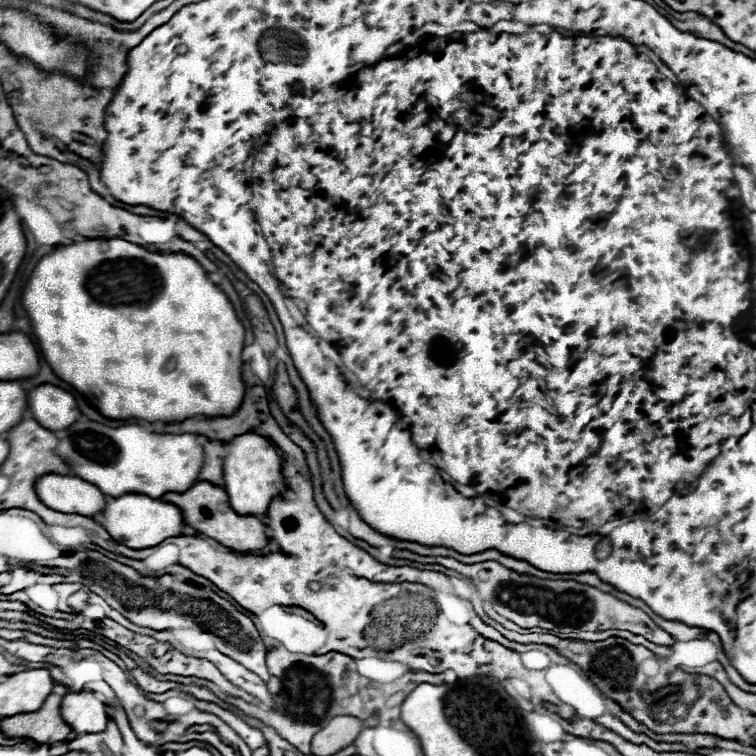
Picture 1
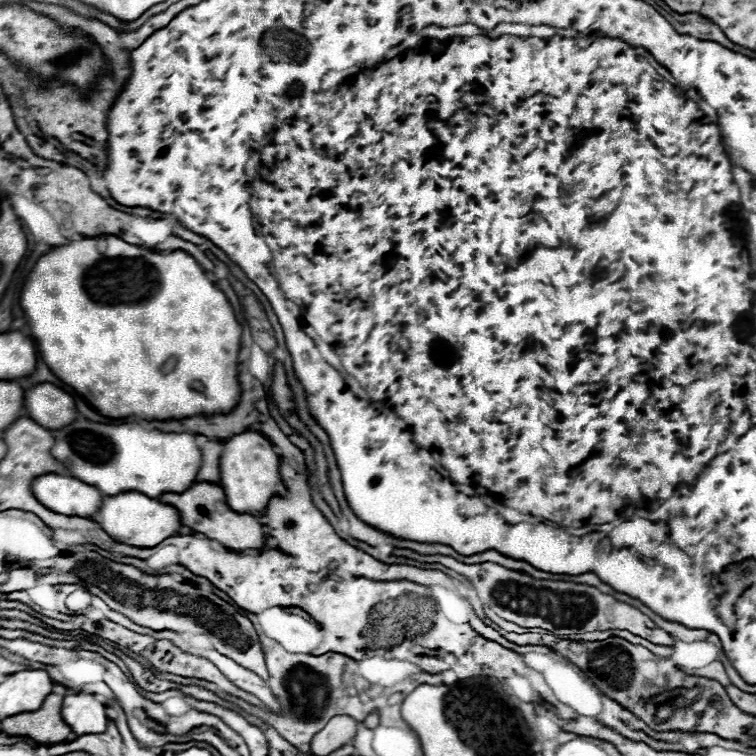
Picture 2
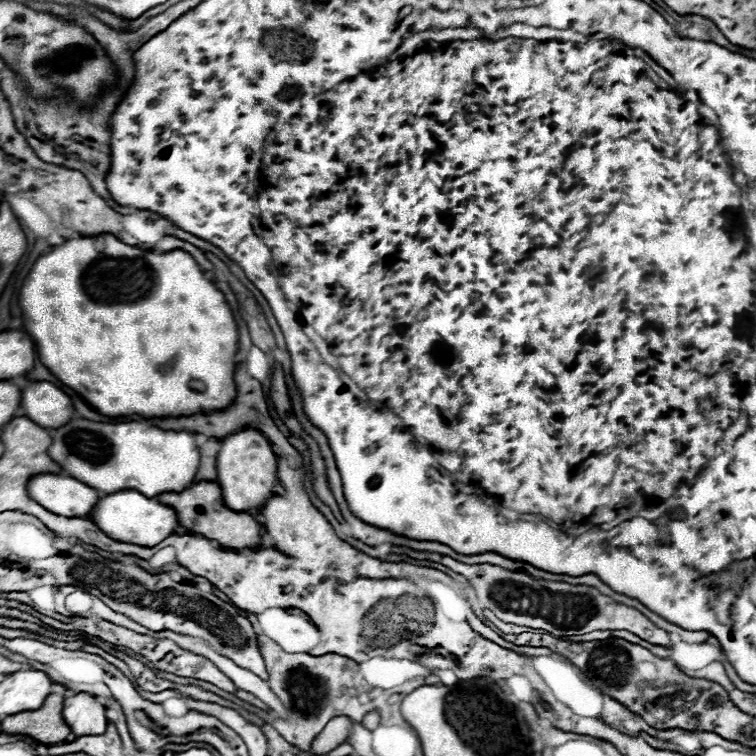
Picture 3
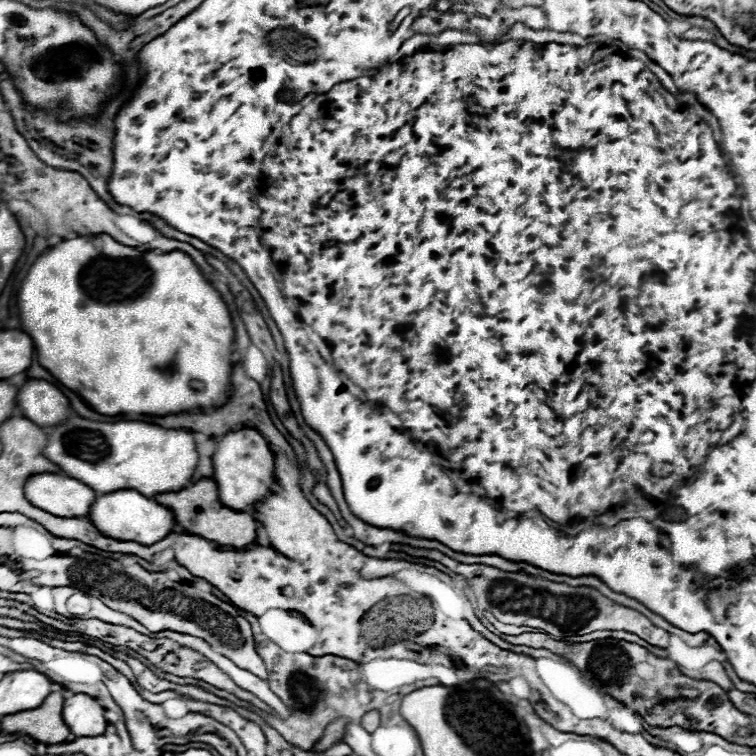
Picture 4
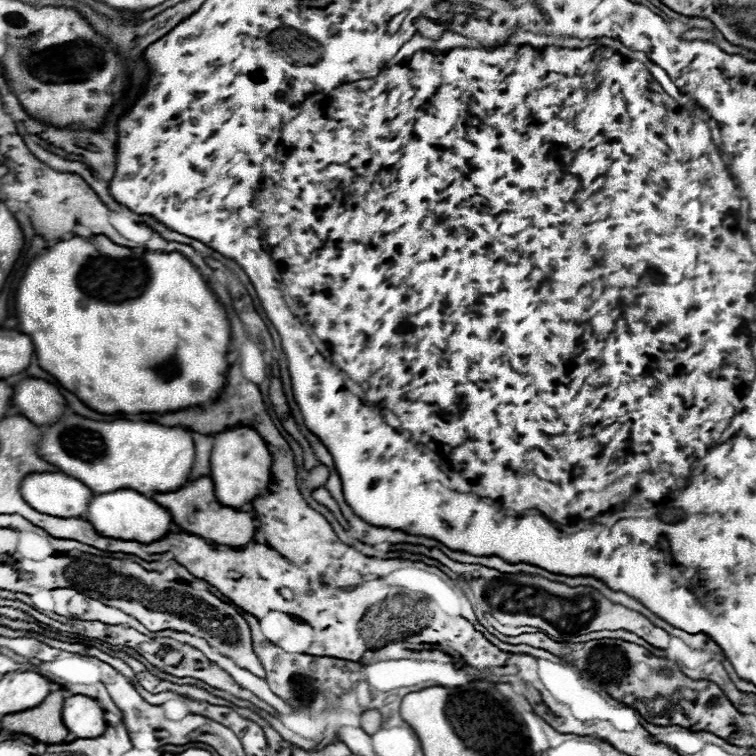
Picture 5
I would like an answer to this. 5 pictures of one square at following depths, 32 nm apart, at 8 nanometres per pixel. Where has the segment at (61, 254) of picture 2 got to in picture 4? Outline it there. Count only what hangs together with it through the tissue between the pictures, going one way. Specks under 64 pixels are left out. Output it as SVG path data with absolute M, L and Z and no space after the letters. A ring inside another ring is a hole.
M108 234L64 240L30 266L18 292L18 308L22 330L32 338L38 362L100 414L168 416L168 412L220 406L230 398L232 316L220 292L180 250L154 254L124 246Z

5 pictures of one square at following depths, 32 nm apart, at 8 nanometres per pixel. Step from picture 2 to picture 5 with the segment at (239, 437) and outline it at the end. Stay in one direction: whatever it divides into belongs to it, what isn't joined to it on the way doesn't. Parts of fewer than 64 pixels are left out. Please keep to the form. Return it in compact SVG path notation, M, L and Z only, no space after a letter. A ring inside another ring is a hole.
M236 428L214 436L214 450L210 454L210 466L216 488L216 498L230 508L242 508L250 504L254 498L268 494L272 484L272 454L268 444L256 430Z

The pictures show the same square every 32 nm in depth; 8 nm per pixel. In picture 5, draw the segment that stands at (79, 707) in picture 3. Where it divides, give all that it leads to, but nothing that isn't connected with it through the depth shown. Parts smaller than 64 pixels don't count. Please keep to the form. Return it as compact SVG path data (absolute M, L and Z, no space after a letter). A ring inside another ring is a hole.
M76 694L64 700L62 722L76 738L96 738L102 736L108 722L104 720L104 710L90 696Z

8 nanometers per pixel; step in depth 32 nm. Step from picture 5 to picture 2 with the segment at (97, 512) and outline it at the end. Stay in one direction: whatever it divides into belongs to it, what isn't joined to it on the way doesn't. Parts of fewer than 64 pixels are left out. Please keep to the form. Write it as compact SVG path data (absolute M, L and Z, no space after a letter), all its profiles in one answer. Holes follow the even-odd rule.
M124 492L118 496L104 496L102 508L90 516L94 522L100 524L100 528L104 528L104 532L108 532L108 536L112 536L114 540L120 540L122 544L128 546L136 546L136 548L152 548L156 544L160 544L162 540L176 536L178 530L182 528L180 522L180 514L176 512L174 506L164 504L156 498L148 498L140 492Z

